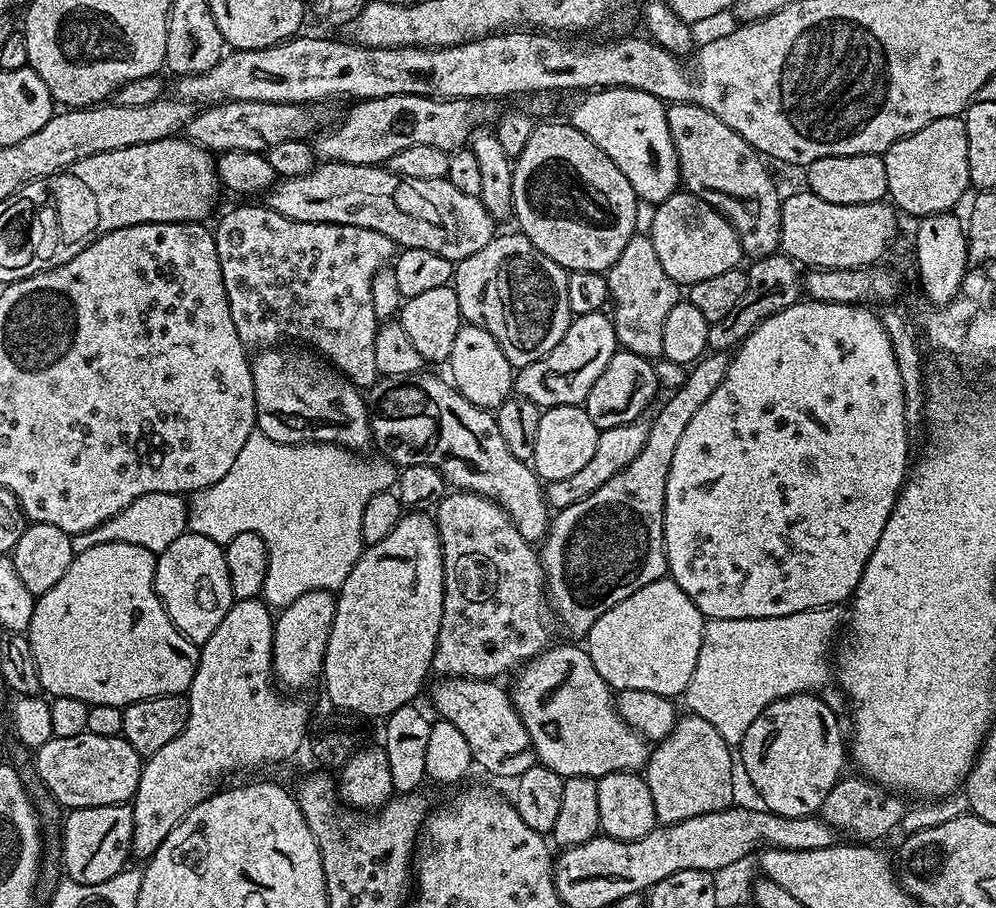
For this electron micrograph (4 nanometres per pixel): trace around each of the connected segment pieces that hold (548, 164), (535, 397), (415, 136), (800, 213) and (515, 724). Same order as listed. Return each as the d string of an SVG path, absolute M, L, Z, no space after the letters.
M540 122L533 127L530 134L530 142L526 142L526 147L522 150L522 154L514 157L512 165L512 181L514 182L512 210L514 220L520 223L519 231L529 242L534 246L538 246L538 250L542 250L542 254L546 254L546 258L558 262L558 266L562 266L568 272L594 270L595 272L607 273L608 269L614 266L618 254L622 254L626 242L630 242L630 238L637 235L638 232L638 228L636 228L638 201L634 194L634 186L630 186L630 182L626 182L626 174L622 174L622 170L618 170L618 166L614 166L614 162L610 162L610 158L606 158L606 154L602 154L602 150L598 150L598 146L594 146L594 142L590 142L590 138L586 138L586 134L582 134L582 130L575 128L571 122L564 122L564 124L544 123L548 122Z
M595 312L577 316L568 325L566 334L562 334L562 342L558 342L558 346L554 346L554 350L550 350L550 354L538 358L538 362L530 362L515 373L515 395L530 398L530 402L534 402L541 410L554 406L583 405L586 394L590 394L590 386L594 386L594 382L598 382L598 374L602 374L602 370L606 370L606 362L610 362L610 358L617 350L616 327L612 325L611 315Z
M410 94L361 100L351 106L337 128L321 131L315 137L317 157L337 164L380 166L398 154L398 150L406 150L406 146L438 146L438 150L451 154L471 141L487 118L489 108L482 100L435 100Z
M801 190L793 196L785 195L780 205L780 246L783 255L795 260L797 265L808 268L829 268L830 270L850 270L866 268L877 263L876 260L888 248L892 235L896 232L896 216L898 212L891 203L859 204L858 206L842 206L826 202L826 198L818 198L818 194Z
M461 676L440 678L432 688L432 704L436 707L435 715L446 722L454 722L458 730L466 737L466 742L472 751L473 761L480 764L492 776L512 776L519 778L532 765L537 763L536 751L532 748L530 734L526 734L526 726L512 705L512 697L507 691L499 688L499 683L491 680L463 680Z

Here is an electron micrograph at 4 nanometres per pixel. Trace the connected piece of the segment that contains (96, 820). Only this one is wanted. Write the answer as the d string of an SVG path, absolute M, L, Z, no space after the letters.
M128 804L73 808L63 817L63 824L62 868L68 871L67 879L101 884L124 871L132 850L132 809Z

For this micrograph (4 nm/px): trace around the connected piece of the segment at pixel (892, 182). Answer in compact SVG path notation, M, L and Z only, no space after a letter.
M960 116L938 118L882 153L891 203L911 218L952 212L972 184L968 157L968 125Z

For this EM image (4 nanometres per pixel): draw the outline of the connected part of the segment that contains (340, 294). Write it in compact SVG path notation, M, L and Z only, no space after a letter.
M260 206L260 208L230 209L217 224L214 224L214 235L216 237L216 249L218 250L218 262L222 266L222 282L226 286L226 298L230 306L230 314L234 318L238 338L244 344L245 349L263 350L279 345L281 342L299 342L301 345L319 353L336 371L348 377L348 381L356 385L357 388L367 390L376 383L378 362L374 362L374 338L376 337L378 321L374 314L374 297L370 294L370 290L374 282L374 274L378 274L378 270L385 267L394 256L393 242L390 238L386 238L386 234L366 230L365 228L355 228L349 224L294 222L284 219L267 206Z

